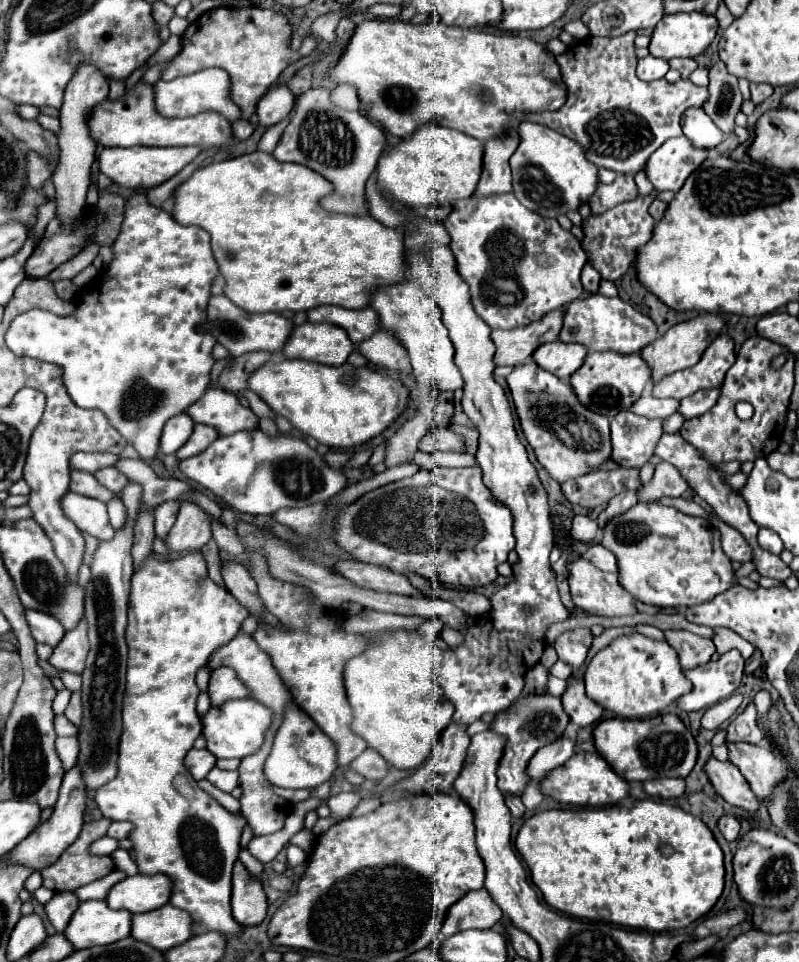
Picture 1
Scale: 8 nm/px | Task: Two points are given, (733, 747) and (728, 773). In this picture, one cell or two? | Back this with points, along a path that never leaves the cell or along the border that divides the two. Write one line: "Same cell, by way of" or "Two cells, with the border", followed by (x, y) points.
Two cells, with the border (728, 761), (732, 762), (734, 766), (737, 766), (742, 771), (744, 778), (750, 784), (752, 792), (762, 802)

